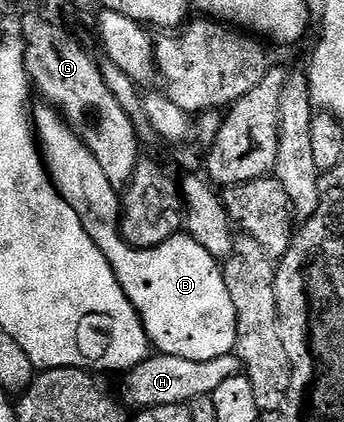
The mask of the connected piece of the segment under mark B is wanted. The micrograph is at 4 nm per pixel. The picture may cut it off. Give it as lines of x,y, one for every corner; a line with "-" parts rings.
43,105
44,107
35,108
34,111
34,134
38,140
40,153
44,161
44,166
48,169
48,174
52,177
52,184
60,191
60,196
70,205
70,209
74,209
74,213
80,215
82,221
82,229
86,229
86,233
90,233
90,241
94,241
94,245
98,245
98,249
102,249
102,253
106,257
106,261
110,261
110,269
114,269
114,273
118,277
118,285
122,285
122,289
126,293
126,297
134,305
134,309
139,313
142,325
148,334
149,344
159,354
173,355
174,357
186,357
186,361
214,361
214,357
222,357
223,355
231,355
236,350
238,342
236,338
236,310
234,309
234,301
230,297
230,293
226,289
226,281
224,280
224,273
221,264
217,258
207,252
205,248
192,239
188,233
181,233
179,235
171,235
162,245
157,247
131,247
125,241
123,234
120,232
120,220
122,218
122,199
118,194
117,188
110,185
110,181
106,177
106,173
102,171
102,165
98,161
98,157
94,157
94,153
88,151
84,140
80,138
79,134
74,130
73,124
69,123
67,118
61,112
57,111
55,106

